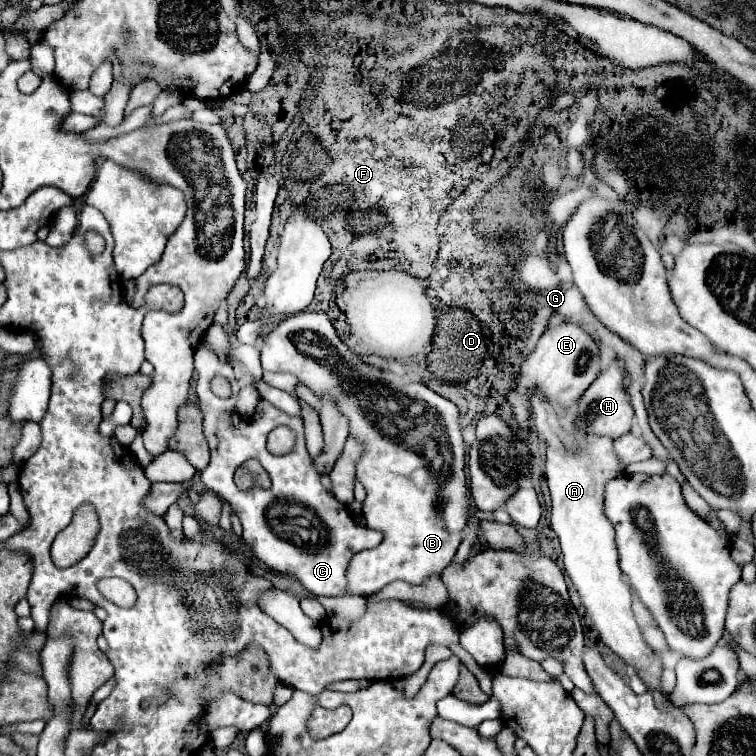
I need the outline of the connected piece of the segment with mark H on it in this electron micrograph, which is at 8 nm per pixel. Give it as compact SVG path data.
M614 360L606 372L602 372L582 394L578 400L578 414L574 420L576 430L584 434L596 434L596 436L608 436L612 440L624 436L630 432L634 410L630 404L630 396L624 388L624 366L620 360Z

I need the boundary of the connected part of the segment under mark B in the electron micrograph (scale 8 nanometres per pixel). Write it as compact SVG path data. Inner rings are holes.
M302 312L280 322L263 338L262 366L270 372L294 374L318 398L328 396L334 400L336 408L348 418L350 436L362 442L362 454L356 464L356 478L364 484L368 494L362 514L370 528L384 532L384 540L380 546L362 550L350 560L346 596L372 596L394 580L422 584L430 574L440 574L462 542L470 506L464 472L466 446L460 434L458 408L420 382L404 384L394 372L362 362L362 358L340 340L330 318L322 312Z

